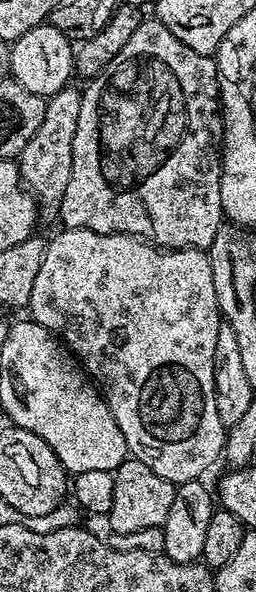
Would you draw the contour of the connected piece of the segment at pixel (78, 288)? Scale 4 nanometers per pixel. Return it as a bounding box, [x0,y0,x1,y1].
[27,228,227,486]

